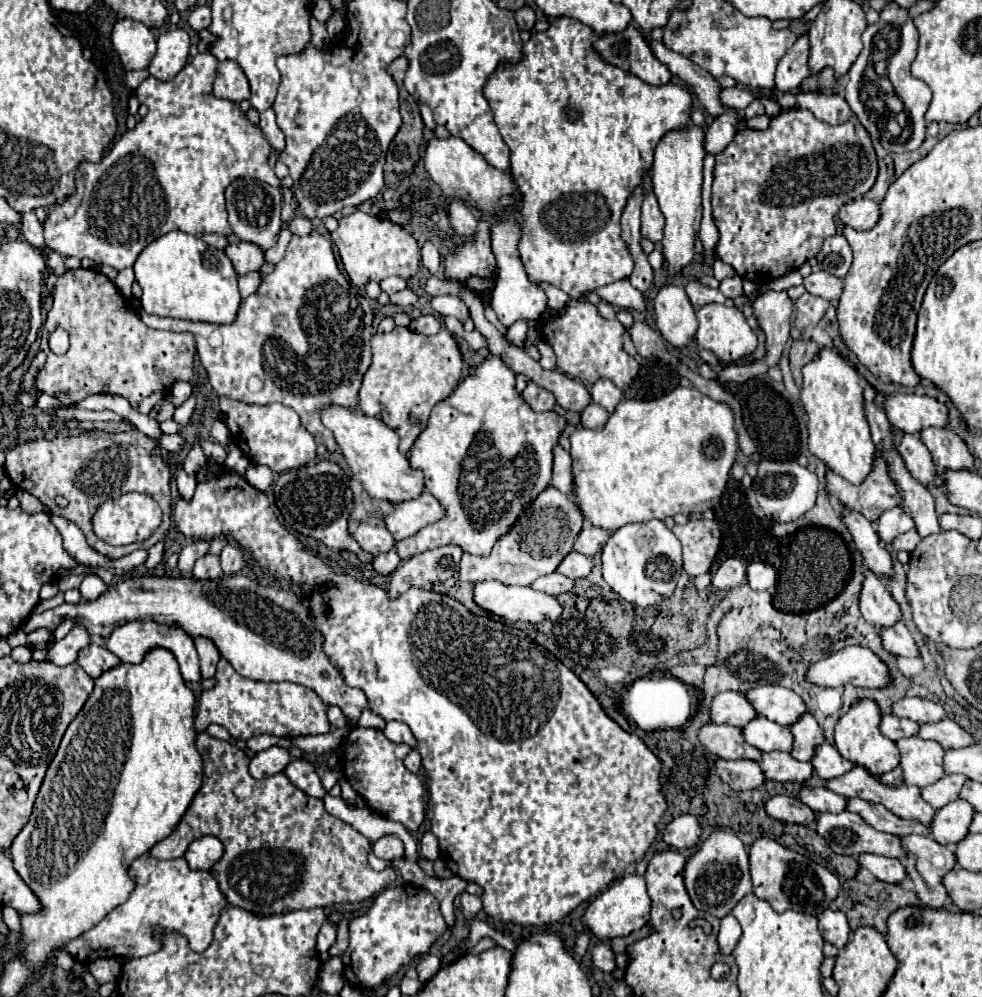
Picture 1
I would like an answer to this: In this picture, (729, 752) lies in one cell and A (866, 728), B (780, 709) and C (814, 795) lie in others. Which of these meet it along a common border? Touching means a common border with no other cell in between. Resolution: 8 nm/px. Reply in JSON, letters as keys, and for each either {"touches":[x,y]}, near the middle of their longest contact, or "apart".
{"A":"apart","B":"apart","C":"apart"}

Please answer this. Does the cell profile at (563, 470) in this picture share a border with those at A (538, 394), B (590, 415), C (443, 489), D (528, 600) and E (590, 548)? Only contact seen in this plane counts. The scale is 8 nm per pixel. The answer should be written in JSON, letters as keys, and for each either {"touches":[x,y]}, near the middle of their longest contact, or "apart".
{"A":"apart","B":"apart","C":{"touches":[552,464]},"D":"apart","E":"apart"}

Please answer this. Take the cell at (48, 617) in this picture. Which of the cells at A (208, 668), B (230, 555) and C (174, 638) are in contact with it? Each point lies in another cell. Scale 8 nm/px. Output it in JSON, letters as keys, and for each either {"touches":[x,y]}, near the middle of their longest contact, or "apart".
{"A":{"touches":[211,642]},"B":{"touches":[233,573]},"C":{"touches":[155,622]}}

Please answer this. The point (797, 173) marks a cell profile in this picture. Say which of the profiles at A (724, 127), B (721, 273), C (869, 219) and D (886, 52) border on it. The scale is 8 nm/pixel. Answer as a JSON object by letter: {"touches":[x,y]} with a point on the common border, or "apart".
{"A":{"touches":[727,145]},"B":{"touches":[725,263]},"C":{"touches":[845,203]},"D":{"touches":[864,127]}}

